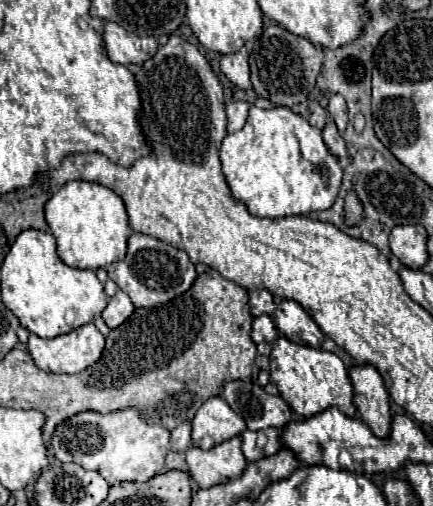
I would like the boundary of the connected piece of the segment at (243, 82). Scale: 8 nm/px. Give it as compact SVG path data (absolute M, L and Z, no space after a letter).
M241 47L237 53L221 57L221 71L223 75L239 89L249 89L249 63L247 63L247 49Z

